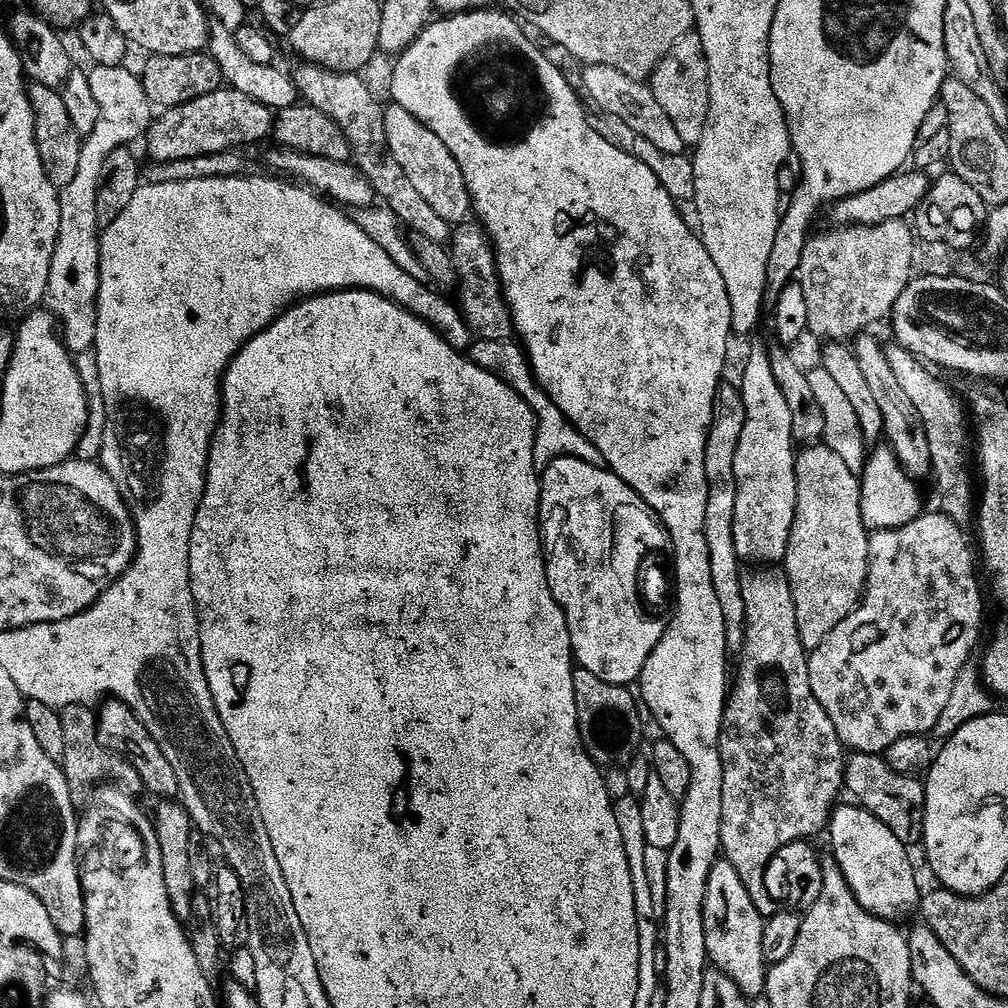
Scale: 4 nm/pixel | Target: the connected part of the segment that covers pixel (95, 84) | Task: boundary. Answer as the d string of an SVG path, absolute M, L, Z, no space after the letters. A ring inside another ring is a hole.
M94 66L88 75L94 100L98 102L99 116L94 130L82 142L82 157L78 162L78 171L74 174L70 185L62 188L59 200L59 236L55 244L55 252L51 258L50 278L44 299L45 307L59 322L62 339L70 352L75 355L89 353L96 343L97 314L96 300L100 285L100 225L97 222L97 182L101 180L102 165L106 158L116 149L134 144L151 128L154 119L154 109L146 96L145 88L140 82L140 76L132 73L128 67L98 67Z

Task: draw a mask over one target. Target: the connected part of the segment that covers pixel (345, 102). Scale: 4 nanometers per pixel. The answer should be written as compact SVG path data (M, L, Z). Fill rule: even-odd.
M297 63L290 75L299 99L314 110L322 110L342 134L346 134L346 142L352 151L350 160L356 165L366 182L370 182L373 193L382 199L383 207L389 208L401 225L409 233L426 238L435 244L447 245L452 238L453 225L448 224L430 207L426 198L418 194L418 189L406 178L406 170L398 166L390 146L386 142L386 122L384 121L383 103L376 101L372 88L363 79L363 75L355 72L331 72L317 64Z

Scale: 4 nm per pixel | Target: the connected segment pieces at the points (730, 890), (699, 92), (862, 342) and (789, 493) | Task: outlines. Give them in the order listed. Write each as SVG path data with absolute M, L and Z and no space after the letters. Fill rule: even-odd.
M717 859L709 872L704 899L704 926L706 932L706 950L711 967L717 968L742 994L749 998L760 998L765 995L768 986L768 969L760 949L760 935L764 929L765 917L760 915L758 906L746 894L738 870L729 860Z
M694 30L682 34L682 38L670 46L670 54L666 54L666 58L662 58L652 72L650 87L654 98L658 98L658 106L666 110L666 115L670 117L670 122L674 122L685 146L699 144L710 110L710 70L699 34Z
M861 334L855 337L854 351L858 358L858 366L862 370L866 383L874 393L874 399L878 402L878 410L882 410L882 422L884 423L884 436L887 443L895 452L898 462L905 468L909 476L921 478L932 472L932 459L930 458L930 446L926 434L921 429L914 406L910 406L910 398L906 398L902 386L898 386L894 370L890 370L890 362L885 345L879 344L872 334Z
M753 343L749 358L742 365L740 396L744 399L744 425L734 458L736 501L734 502L734 550L745 565L776 566L790 546L796 517L798 448L792 439L790 406L778 387L766 348Z

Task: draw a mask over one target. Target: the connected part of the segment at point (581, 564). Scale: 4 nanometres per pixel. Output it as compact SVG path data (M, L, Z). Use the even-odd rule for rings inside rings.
M557 456L548 469L543 469L540 481L540 534L547 544L544 565L554 569L557 581L564 580L564 588L553 587L552 593L566 614L575 663L590 674L598 674L602 682L632 686L639 681L646 658L664 636L660 624L644 620L644 612L636 608L636 564L648 548L660 548L668 533L648 503L607 467L595 468L573 456Z

